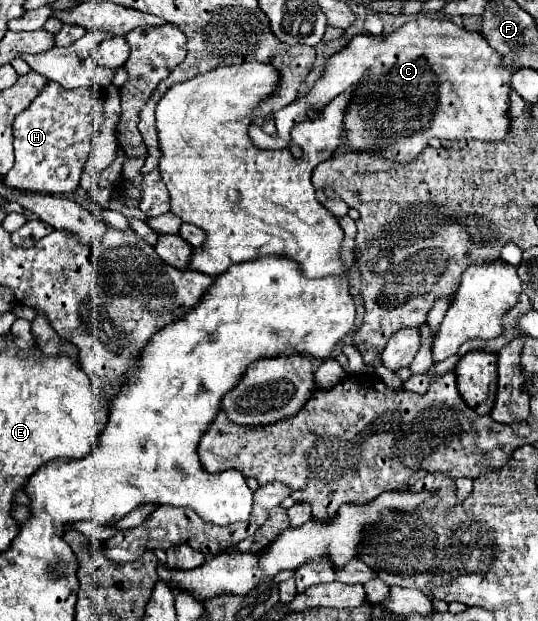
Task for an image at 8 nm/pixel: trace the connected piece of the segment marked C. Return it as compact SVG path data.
M417 18L407 22L391 36L377 40L373 36L361 34L353 36L351 42L337 54L327 60L323 78L313 86L313 90L281 108L273 114L277 136L289 136L297 122L303 122L309 116L309 110L323 110L337 94L357 86L353 102L345 114L345 132L347 144L351 150L379 152L387 160L409 162L413 160L429 142L429 138L447 138L447 140L487 140L495 142L505 138L509 132L509 92L511 92L511 74L519 70L517 64L503 64L503 58L497 50L479 32L467 32L461 26L455 26L449 20Z

